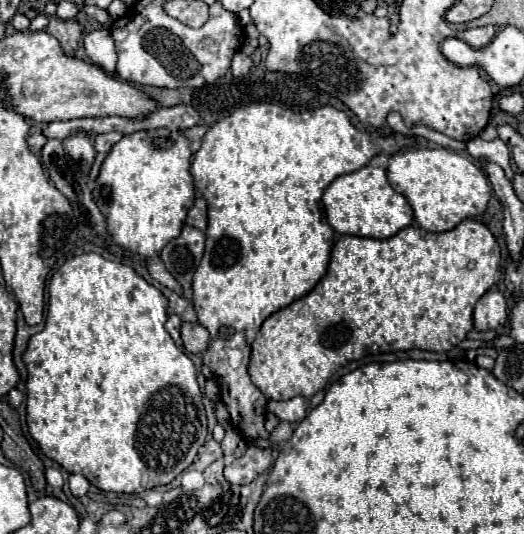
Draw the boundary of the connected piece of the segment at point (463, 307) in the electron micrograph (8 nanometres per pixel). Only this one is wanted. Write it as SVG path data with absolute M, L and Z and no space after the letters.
M464 219L458 227L454 227L452 231L444 231L444 233L428 233L418 225L410 225L406 229L402 229L400 233L396 233L390 239L366 239L366 237L352 237L352 235L342 235L336 239L334 249L332 249L332 257L330 257L330 265L328 265L328 273L326 277L304 297L296 299L292 305L276 311L274 315L270 315L264 323L262 329L258 331L254 343L252 343L252 357L250 357L250 379L252 383L272 401L286 401L292 399L296 395L302 397L312 397L314 393L318 393L320 389L324 389L324 385L328 383L330 375L350 363L356 361L360 357L364 357L366 353L388 353L388 351L408 351L408 349L424 349L424 351L450 351L454 345L458 345L460 341L466 339L466 333L472 329L472 311L474 305L478 303L478 299L490 291L500 277L500 247L494 239L494 235L478 221L472 219Z

